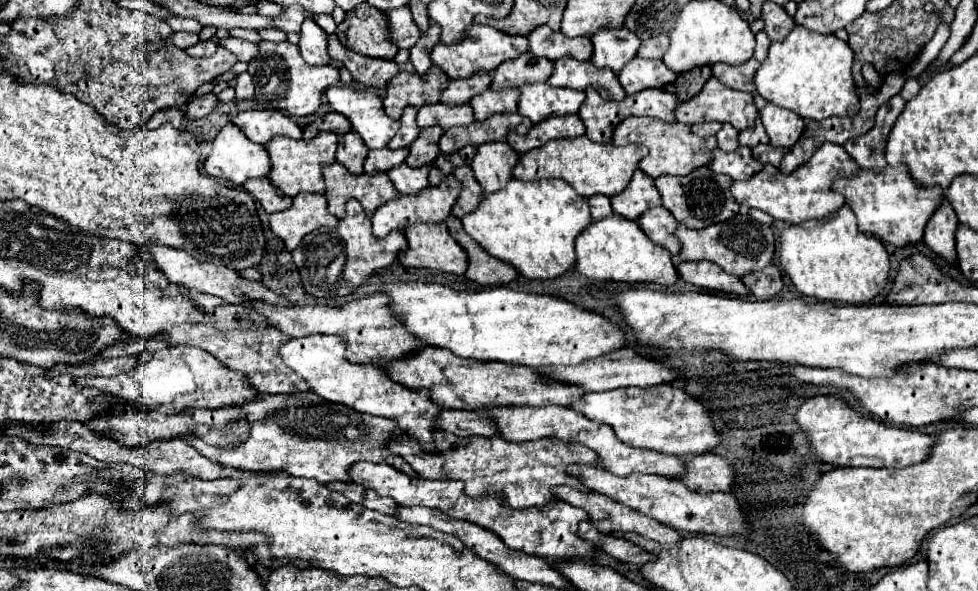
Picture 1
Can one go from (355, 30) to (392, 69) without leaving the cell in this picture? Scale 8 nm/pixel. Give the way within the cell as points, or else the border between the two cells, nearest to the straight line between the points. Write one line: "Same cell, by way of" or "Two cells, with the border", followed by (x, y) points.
Two cells, with the border (335, 33), (343, 46), (346, 46), (353, 52), (357, 52), (357, 54), (394, 60)

